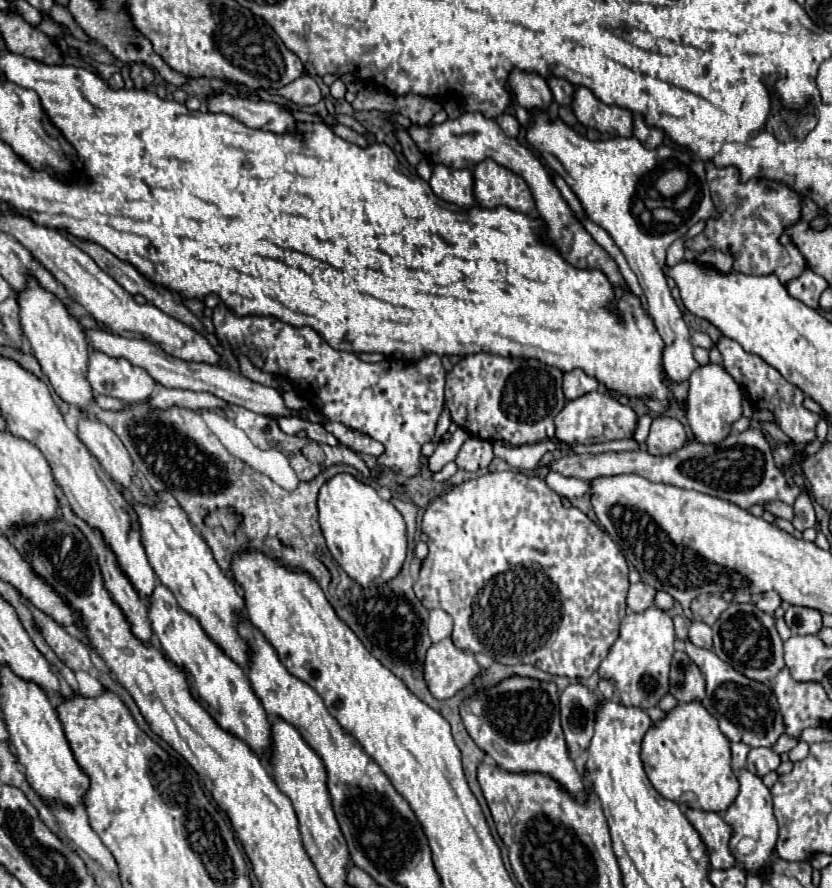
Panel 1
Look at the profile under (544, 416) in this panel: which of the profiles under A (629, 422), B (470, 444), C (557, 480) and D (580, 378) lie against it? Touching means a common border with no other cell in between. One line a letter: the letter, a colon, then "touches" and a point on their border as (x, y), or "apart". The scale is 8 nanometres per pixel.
A: touches (555, 417)
B: touches (481, 438)
C: apart
D: touches (562, 388)

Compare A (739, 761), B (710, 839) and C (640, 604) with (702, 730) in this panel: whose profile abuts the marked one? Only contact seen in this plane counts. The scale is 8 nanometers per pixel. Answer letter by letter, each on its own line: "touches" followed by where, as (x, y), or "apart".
A: touches (730, 760)
B: touches (706, 810)
C: apart

